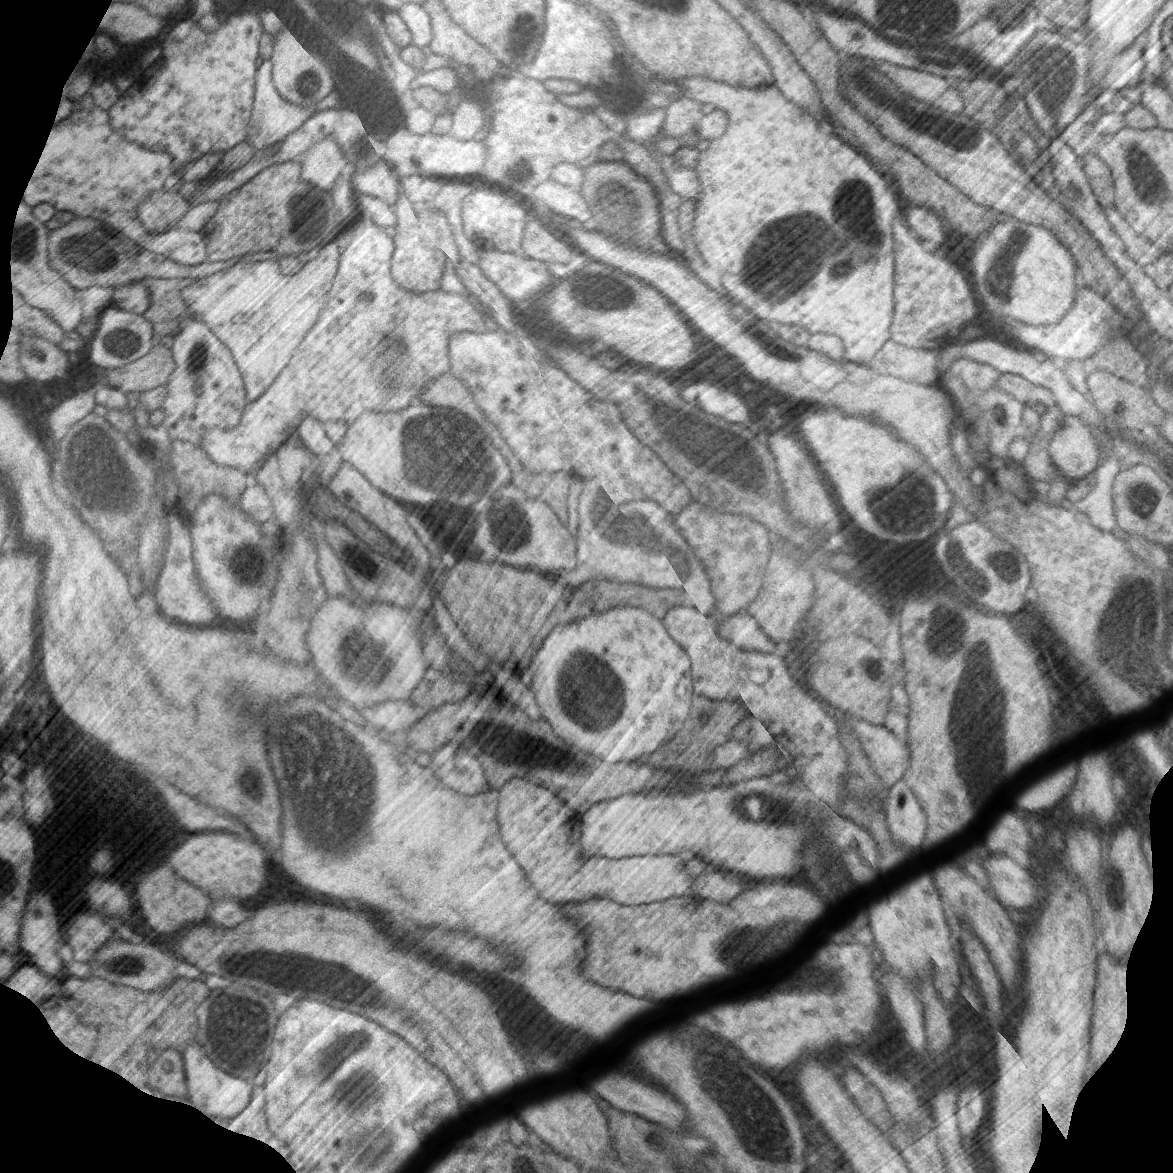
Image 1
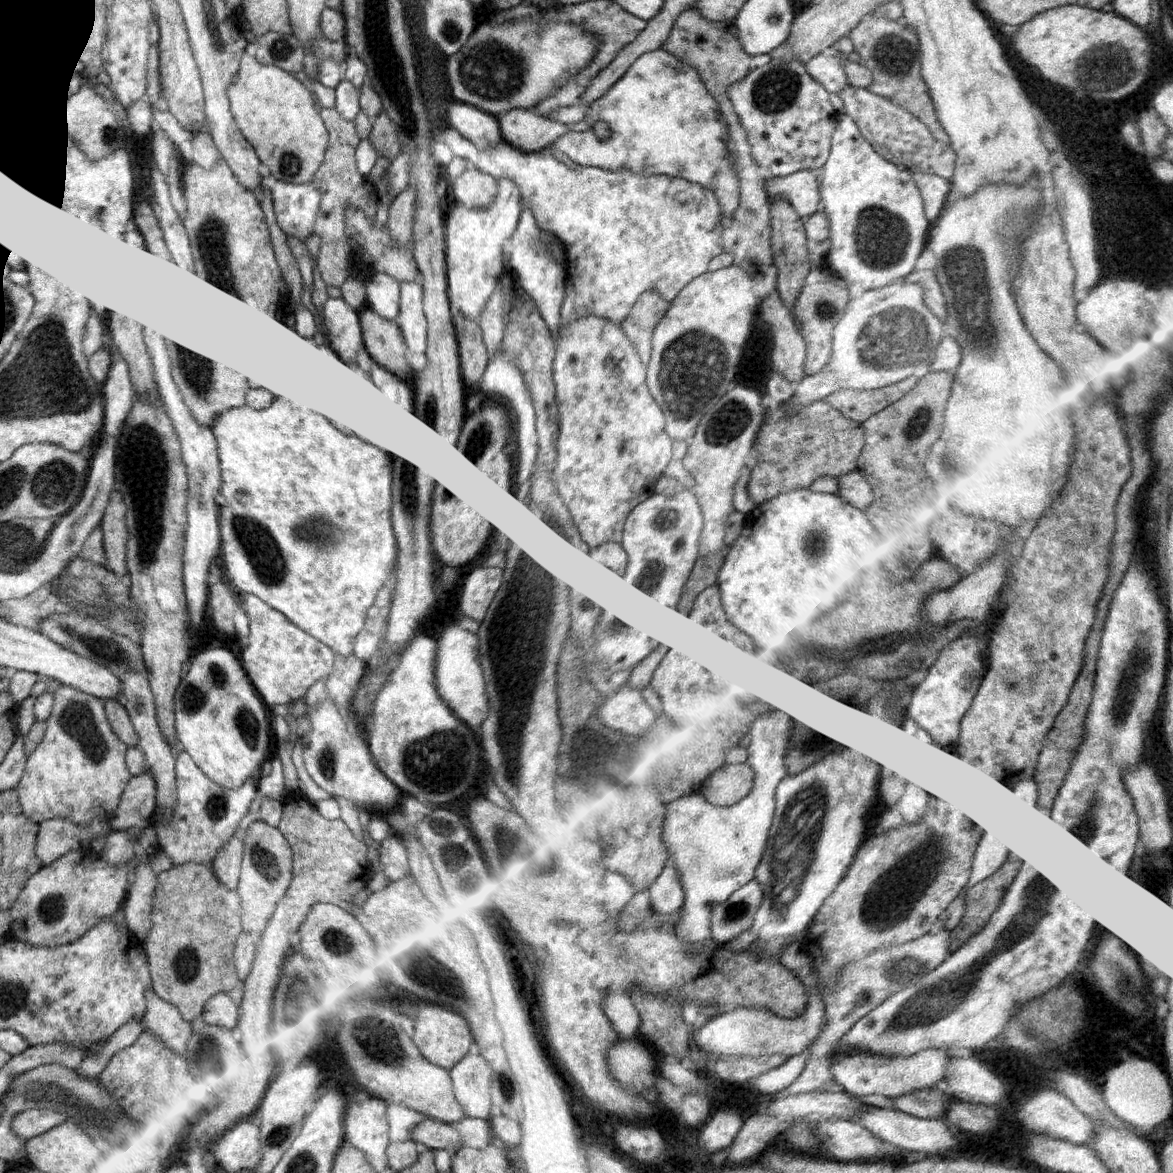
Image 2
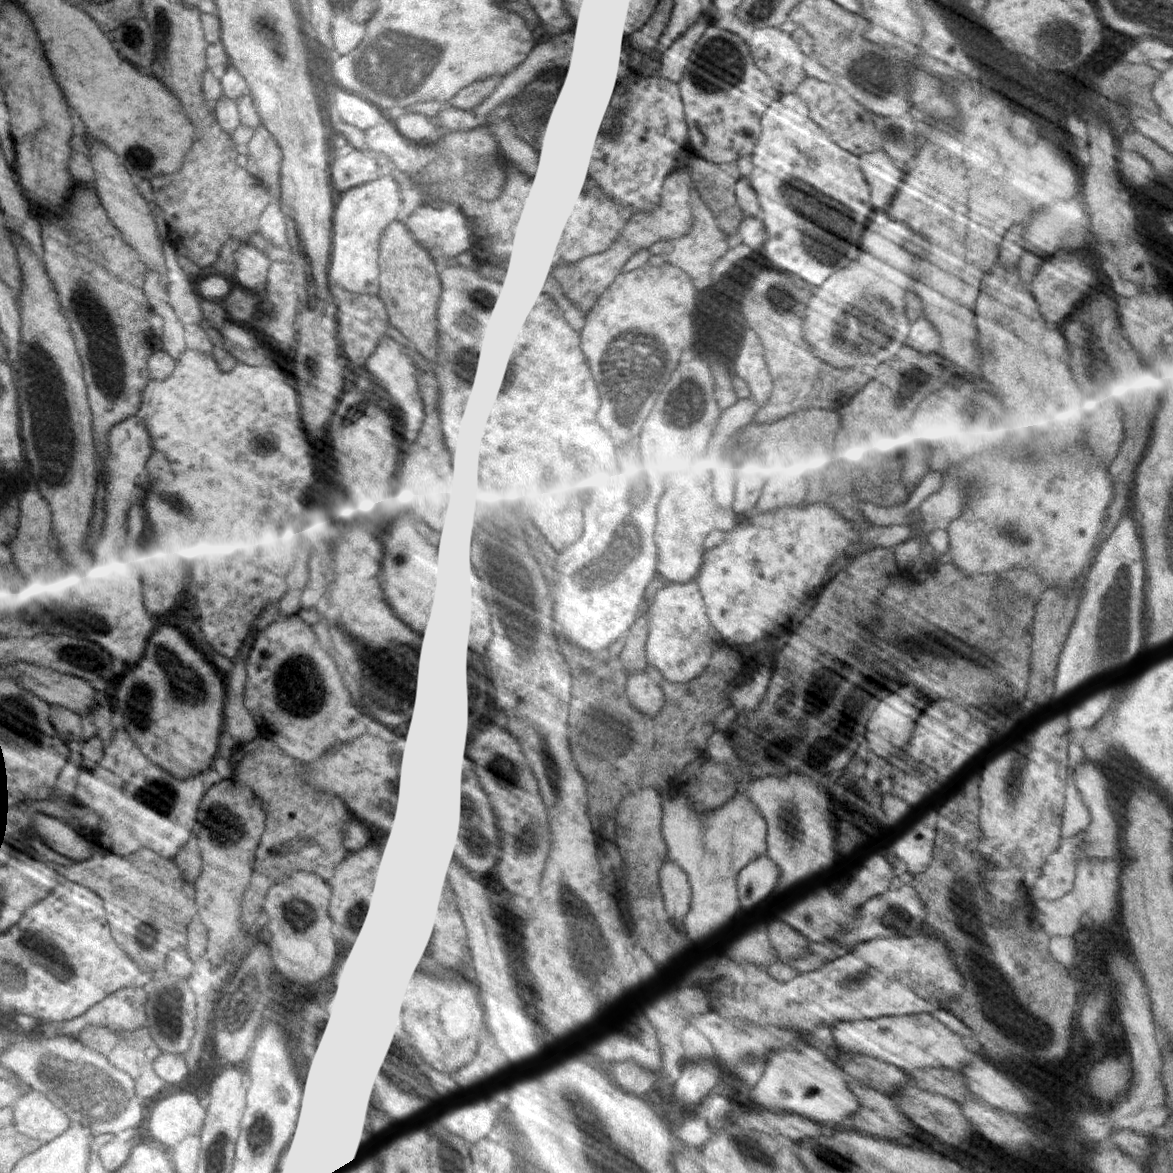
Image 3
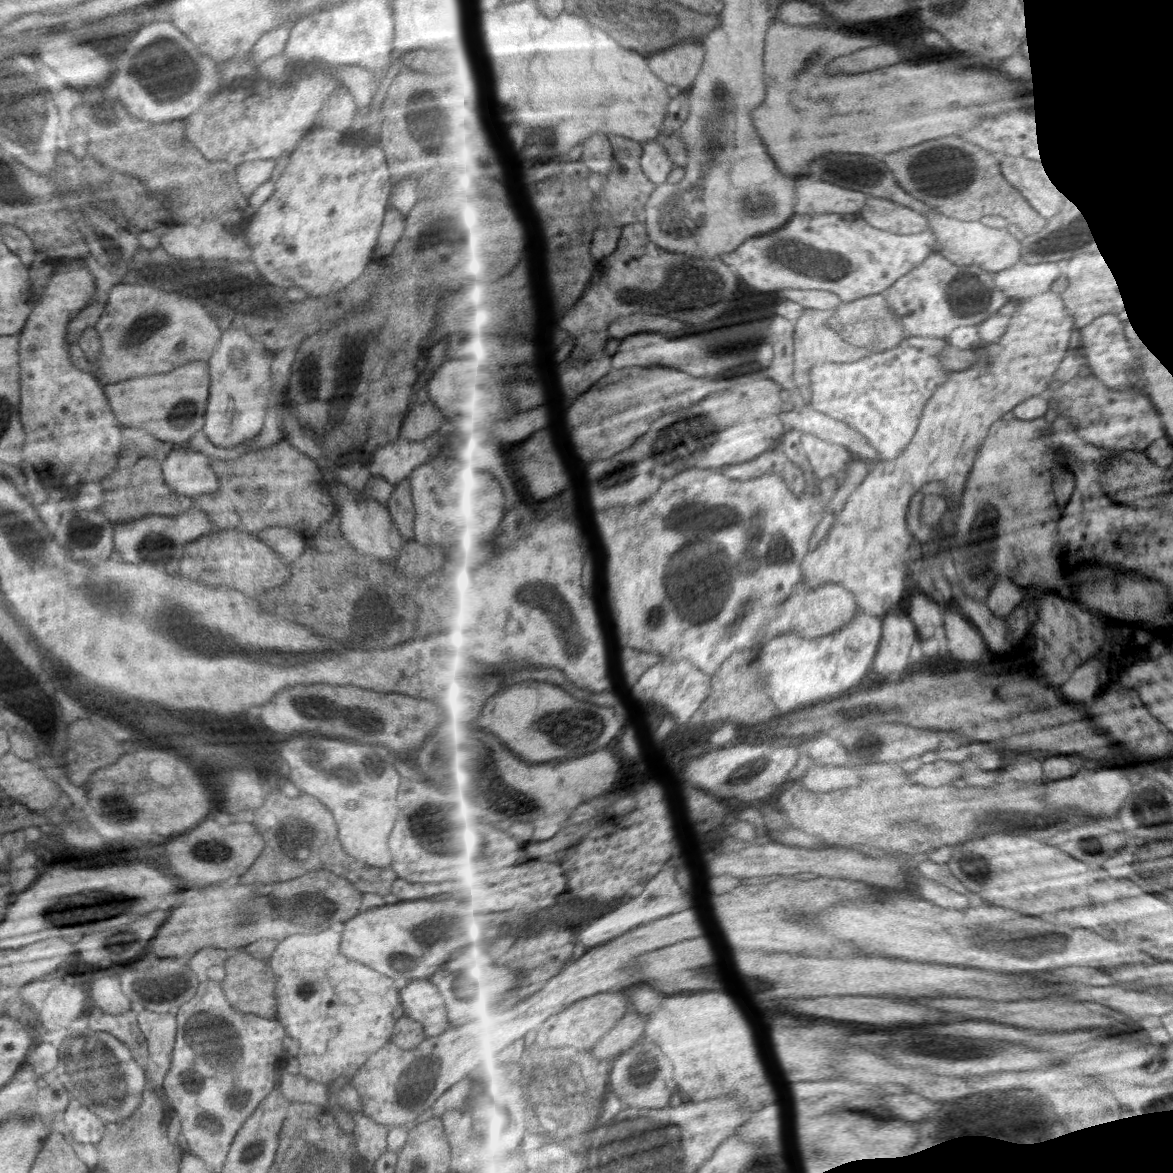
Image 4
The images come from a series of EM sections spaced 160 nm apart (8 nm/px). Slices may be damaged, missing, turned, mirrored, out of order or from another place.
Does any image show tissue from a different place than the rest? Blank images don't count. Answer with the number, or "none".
none

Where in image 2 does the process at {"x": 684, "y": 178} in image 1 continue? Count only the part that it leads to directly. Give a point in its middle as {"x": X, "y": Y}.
{"x": 343, "y": 324}

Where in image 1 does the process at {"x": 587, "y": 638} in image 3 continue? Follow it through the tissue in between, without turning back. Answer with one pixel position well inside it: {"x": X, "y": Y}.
{"x": 625, "y": 529}

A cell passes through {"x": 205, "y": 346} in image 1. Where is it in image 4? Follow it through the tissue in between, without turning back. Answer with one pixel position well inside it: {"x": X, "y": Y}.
{"x": 936, "y": 298}

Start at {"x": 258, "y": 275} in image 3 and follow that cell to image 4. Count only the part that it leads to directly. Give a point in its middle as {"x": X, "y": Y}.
{"x": 821, "y": 778}

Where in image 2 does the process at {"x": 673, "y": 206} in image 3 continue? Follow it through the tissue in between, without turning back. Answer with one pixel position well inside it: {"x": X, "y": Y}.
{"x": 643, "y": 319}

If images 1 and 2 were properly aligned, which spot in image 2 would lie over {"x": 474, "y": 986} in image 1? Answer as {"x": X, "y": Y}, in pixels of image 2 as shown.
{"x": 1125, "y": 582}

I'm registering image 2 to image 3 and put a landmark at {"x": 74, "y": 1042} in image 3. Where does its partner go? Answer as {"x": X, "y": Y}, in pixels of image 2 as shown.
{"x": 98, "y": 1079}

